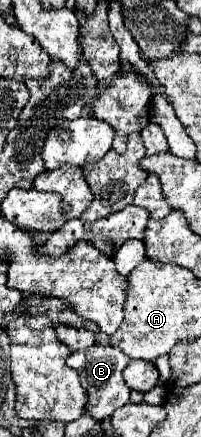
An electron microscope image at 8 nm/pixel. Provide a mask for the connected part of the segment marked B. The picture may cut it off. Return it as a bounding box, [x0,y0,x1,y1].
[66,344,130,420]

